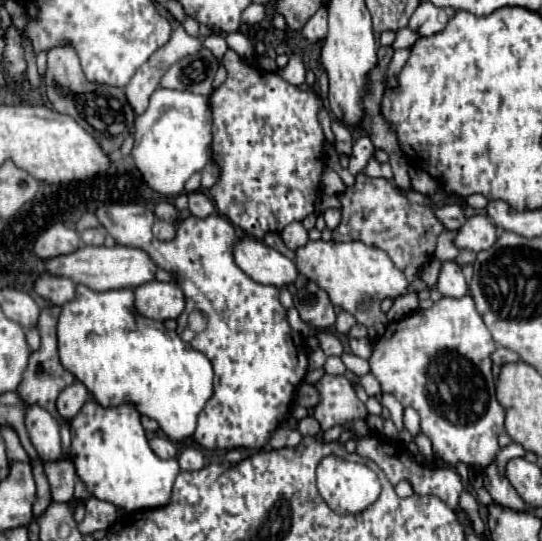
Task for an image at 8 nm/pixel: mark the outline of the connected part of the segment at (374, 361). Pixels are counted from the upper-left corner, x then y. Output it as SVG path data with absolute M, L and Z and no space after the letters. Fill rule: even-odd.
M471 294L461 298L441 298L431 308L417 310L401 322L389 324L387 332L373 344L369 364L381 390L395 394L405 408L417 410L421 416L421 432L431 440L435 458L451 468L455 468L457 462L465 462L469 468L485 470L489 466L487 462L493 462L501 450L497 438L505 430L505 408L499 404L495 394L495 380L491 374L493 350L495 340L477 312Z

